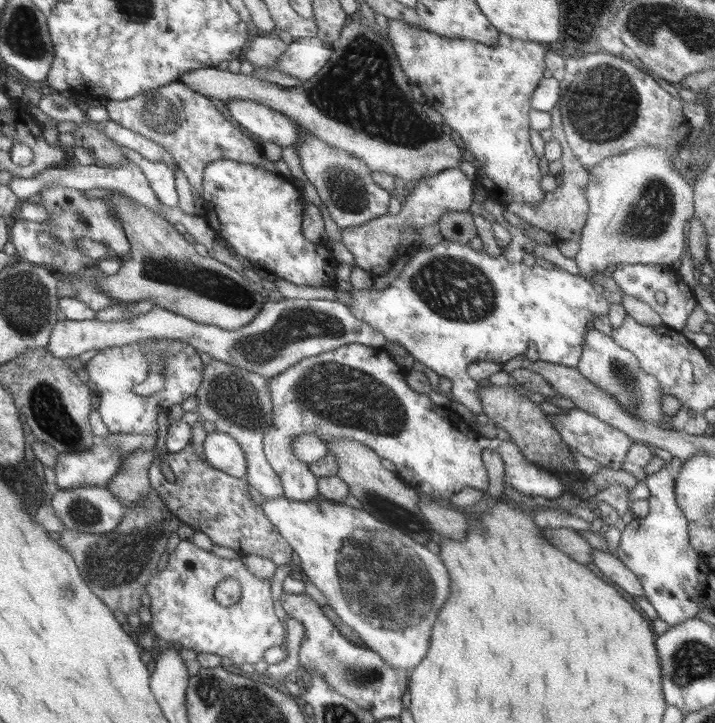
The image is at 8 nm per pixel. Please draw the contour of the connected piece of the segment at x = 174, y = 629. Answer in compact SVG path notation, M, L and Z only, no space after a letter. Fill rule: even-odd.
M180 540L174 553L169 556L167 567L163 572L158 573L154 578L149 580L148 592L151 596L150 613L152 613L152 622L147 626L152 633L166 642L172 642L177 646L183 646L190 650L199 652L207 652L210 654L218 654L218 656L227 656L235 665L241 663L256 664L264 652L272 646L280 646L285 649L286 629L284 624L274 616L274 608L272 608L272 586L271 580L261 580L256 578L244 565L240 559L228 560L228 558L220 558L213 552L207 552L195 546L192 540ZM224 578L234 578L238 580L238 584L242 586L243 598L240 603L234 607L220 606L214 598L216 586L224 580Z

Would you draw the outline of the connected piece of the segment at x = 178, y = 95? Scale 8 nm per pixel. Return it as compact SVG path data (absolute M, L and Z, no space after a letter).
M172 82L170 85L145 92L135 98L107 101L105 107L110 120L152 140L170 153L174 162L188 177L194 196L197 194L200 196L194 198L202 198L201 188L204 184L206 165L218 159L234 159L241 163L250 163L265 168L274 174L292 177L285 161L281 159L278 162L270 162L260 150L260 144L256 144L240 128L224 120L224 116L216 110L210 98L199 94L182 82Z

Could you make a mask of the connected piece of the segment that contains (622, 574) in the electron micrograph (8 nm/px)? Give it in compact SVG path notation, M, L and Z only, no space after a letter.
M594 549L591 565L600 571L608 581L614 582L614 585L620 587L624 593L631 594L632 597L644 594L638 577L613 554Z

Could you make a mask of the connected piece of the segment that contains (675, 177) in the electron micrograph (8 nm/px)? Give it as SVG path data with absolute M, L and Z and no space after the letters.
M643 147L605 158L588 170L589 217L578 240L580 248L575 258L585 279L592 282L595 274L620 262L629 265L672 265L682 258L686 250L684 228L688 218L695 214L696 204L692 204L692 186L678 174L676 156L678 154L670 153L666 148Z

